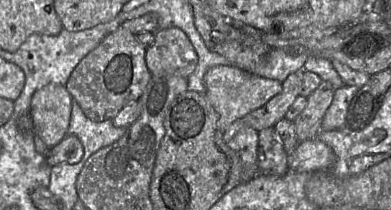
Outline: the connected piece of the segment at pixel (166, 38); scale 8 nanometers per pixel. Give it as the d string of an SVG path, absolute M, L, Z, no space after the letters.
M169 27L154 34L153 44L146 50L146 65L151 75L167 73L188 78L196 68L198 56L186 33L178 27Z

